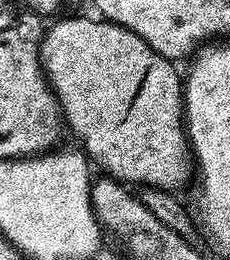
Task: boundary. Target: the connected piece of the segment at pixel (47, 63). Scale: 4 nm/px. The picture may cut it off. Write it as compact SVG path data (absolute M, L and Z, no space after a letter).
M69 16L66 20L54 19L53 25L44 29L41 38L41 67L45 70L45 76L49 79L49 84L56 94L57 100L61 103L64 123L71 131L77 135L80 147L83 149L86 157L94 165L97 164L102 169L104 175L113 177L114 180L121 181L126 186L142 186L161 188L163 191L176 193L177 188L181 188L192 177L195 172L195 164L191 159L191 149L189 146L189 137L185 130L185 102L183 99L183 76L177 73L178 65L174 61L163 58L155 50L151 50L151 46L147 46L147 42L143 42L143 38L139 38L139 34L135 34L131 30L127 30L123 26L113 24L110 20L104 18L96 18L97 20L88 20L85 16Z

